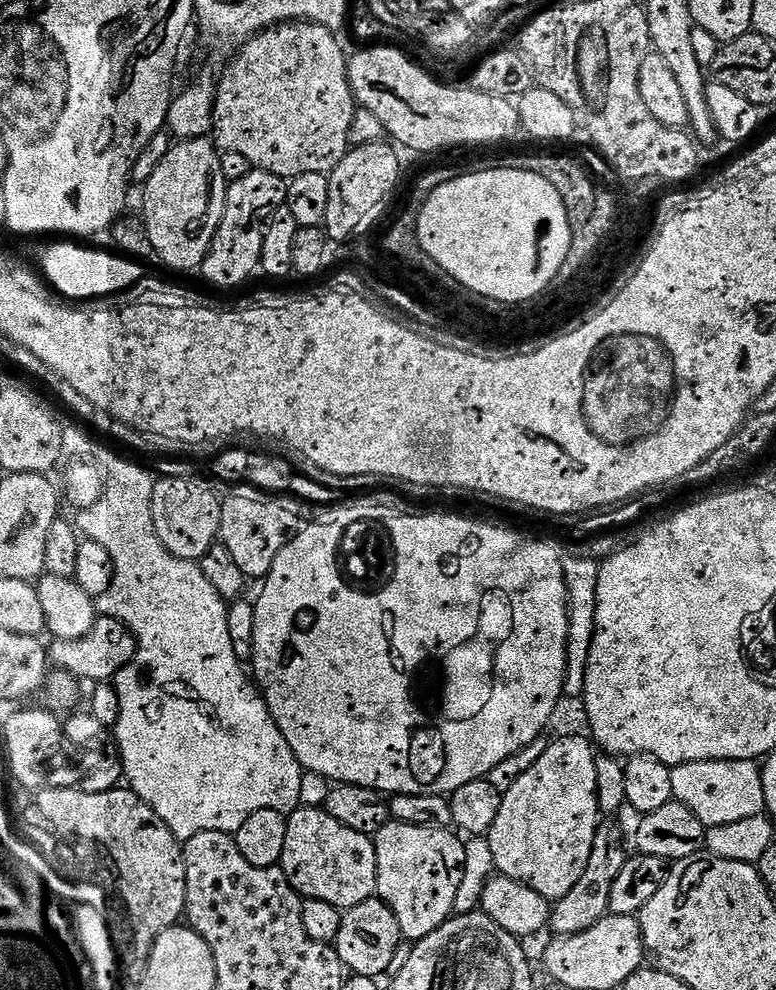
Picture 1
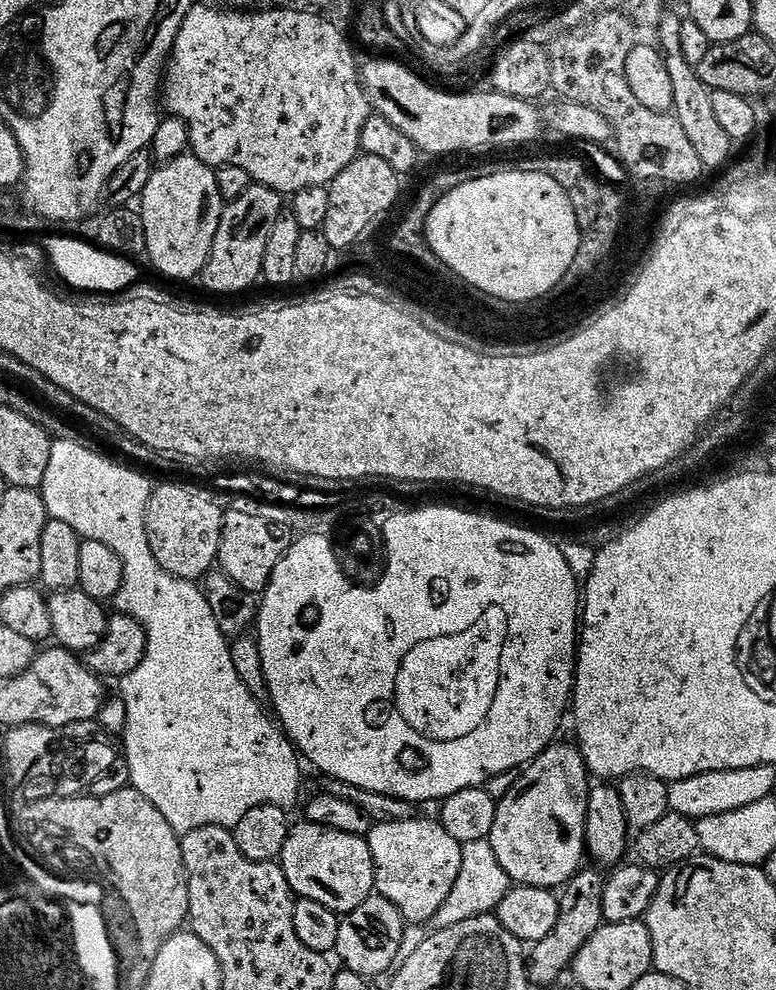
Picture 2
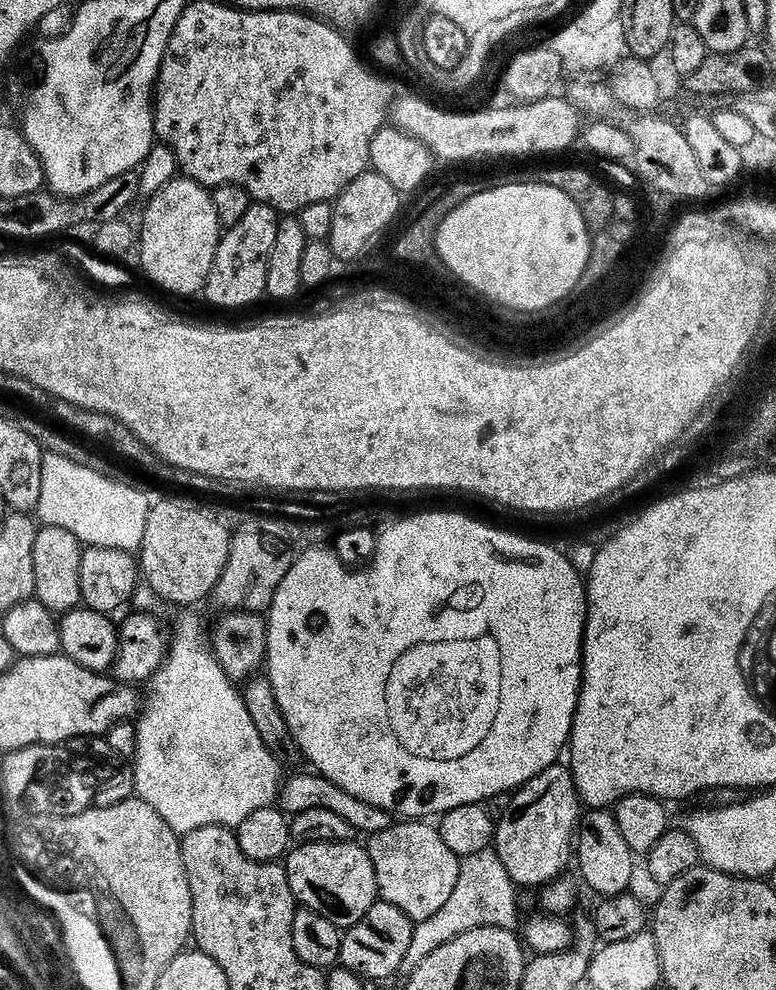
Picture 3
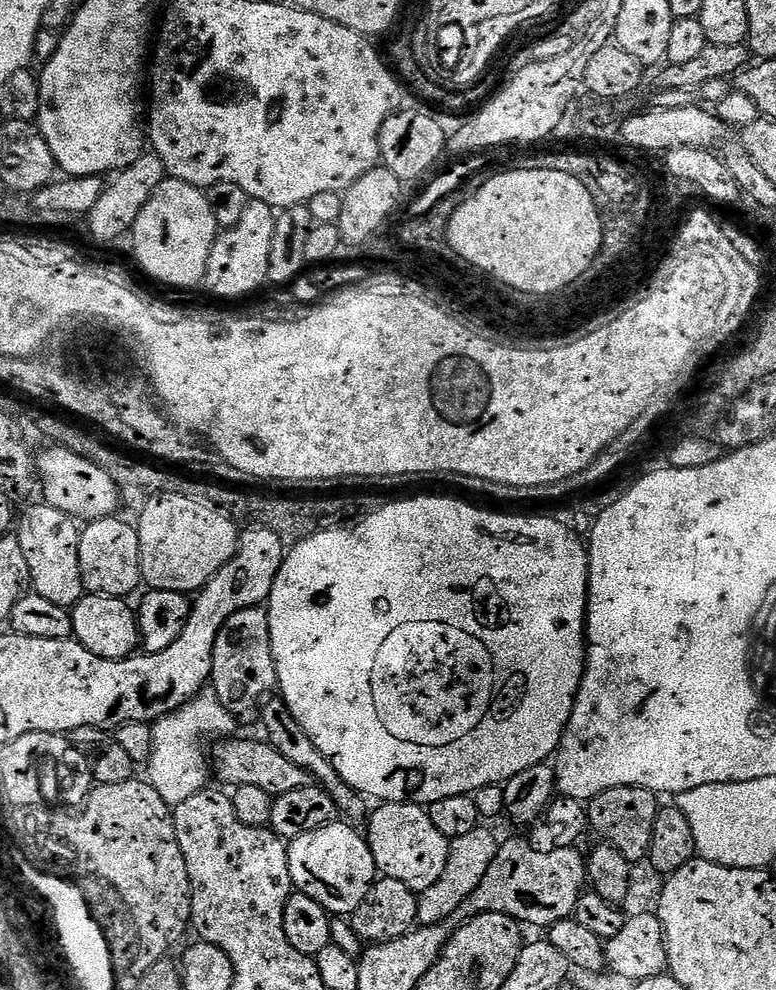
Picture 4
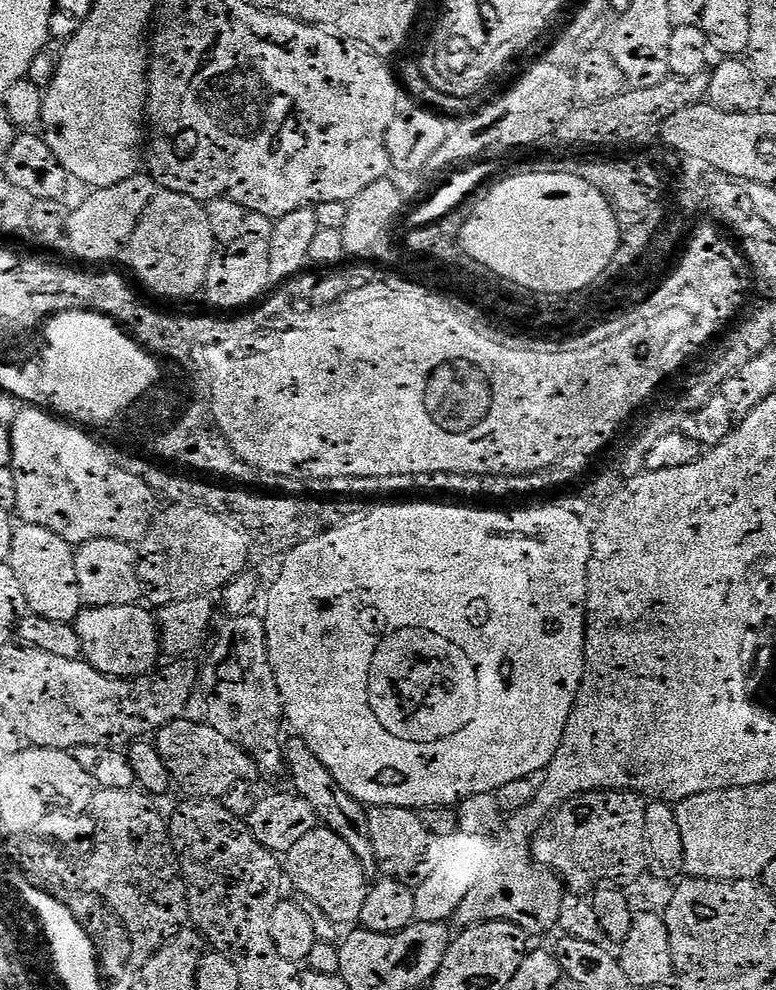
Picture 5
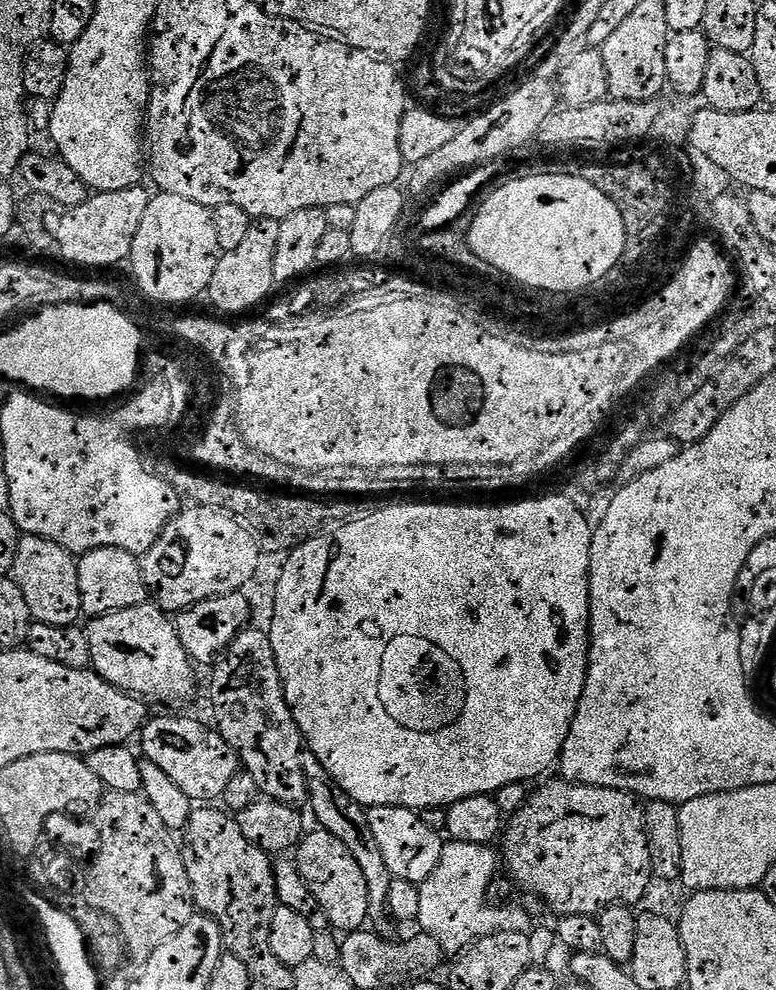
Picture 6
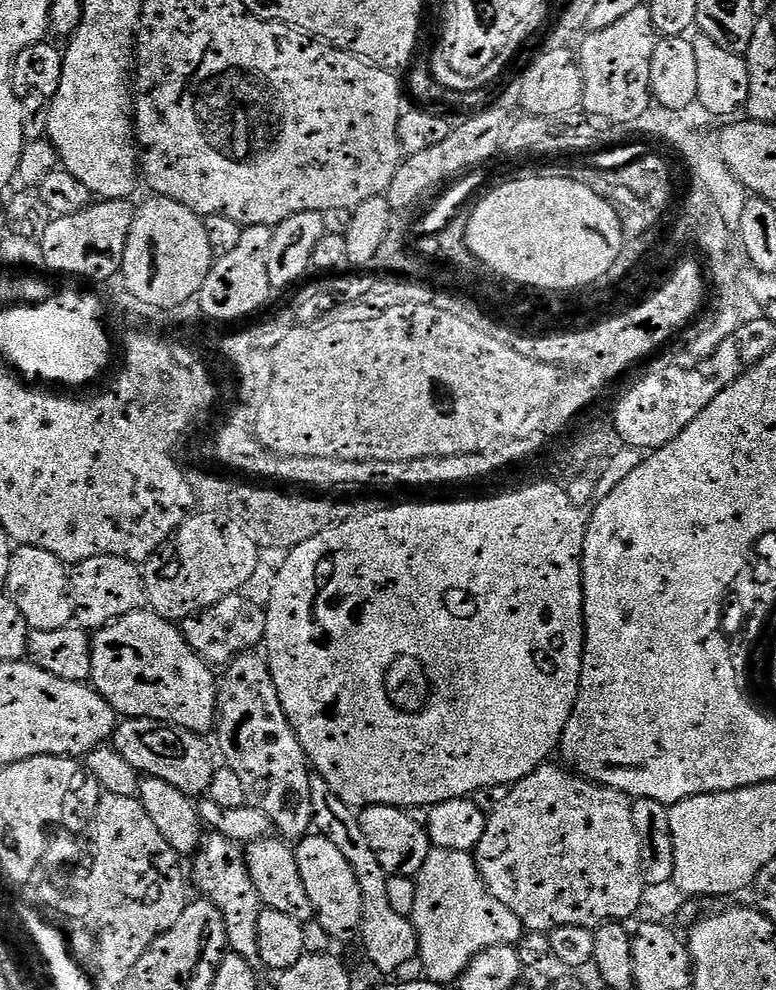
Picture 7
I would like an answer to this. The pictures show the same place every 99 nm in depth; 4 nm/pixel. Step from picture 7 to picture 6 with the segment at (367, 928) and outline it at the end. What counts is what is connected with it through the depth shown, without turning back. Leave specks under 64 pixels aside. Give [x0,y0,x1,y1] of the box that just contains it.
[304,754,393,913]

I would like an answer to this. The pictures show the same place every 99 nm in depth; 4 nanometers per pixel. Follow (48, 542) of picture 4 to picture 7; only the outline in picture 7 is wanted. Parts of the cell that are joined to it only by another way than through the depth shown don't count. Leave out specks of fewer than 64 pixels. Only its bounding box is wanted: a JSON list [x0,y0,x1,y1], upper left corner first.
[6,545,76,632]

